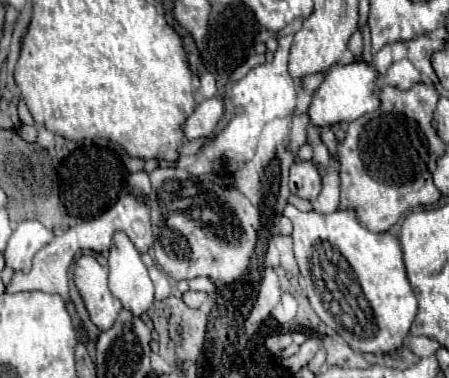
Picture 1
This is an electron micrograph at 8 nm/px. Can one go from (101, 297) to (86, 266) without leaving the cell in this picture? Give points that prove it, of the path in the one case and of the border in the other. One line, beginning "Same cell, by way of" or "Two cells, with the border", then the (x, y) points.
Same cell, by way of (90, 283)

